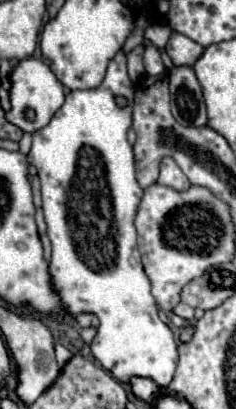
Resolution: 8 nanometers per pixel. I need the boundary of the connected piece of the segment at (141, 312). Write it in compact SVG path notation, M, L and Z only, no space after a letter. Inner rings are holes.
M120 50L108 64L106 70L106 78L102 80L102 84L98 88L90 88L90 90L72 90L66 96L66 102L62 104L62 108L54 114L54 118L50 120L50 124L46 124L42 130L38 130L38 134L32 136L32 150L28 154L28 162L32 166L36 166L38 170L38 178L42 184L42 210L44 210L44 218L46 218L46 226L48 226L48 238L52 242L52 256L50 256L50 264L48 264L48 274L50 274L50 282L52 288L56 290L56 294L60 296L62 308L66 310L66 314L70 316L78 316L82 312L86 314L94 314L100 324L98 324L98 332L90 344L94 358L118 380L128 384L130 378L138 376L138 378L150 378L154 380L158 386L166 388L174 376L176 364L178 364L178 350L176 350L176 340L172 330L158 318L158 308L156 308L156 300L150 294L150 280L144 274L142 262L140 262L140 252L136 250L136 230L134 230L134 214L142 196L142 188L136 182L136 174L134 174L134 154L132 154L132 146L126 140L126 132L132 126L132 104L134 104L134 84L128 78L126 72L126 54L124 50ZM116 96L122 96L126 100L126 106L120 108L116 104Z

